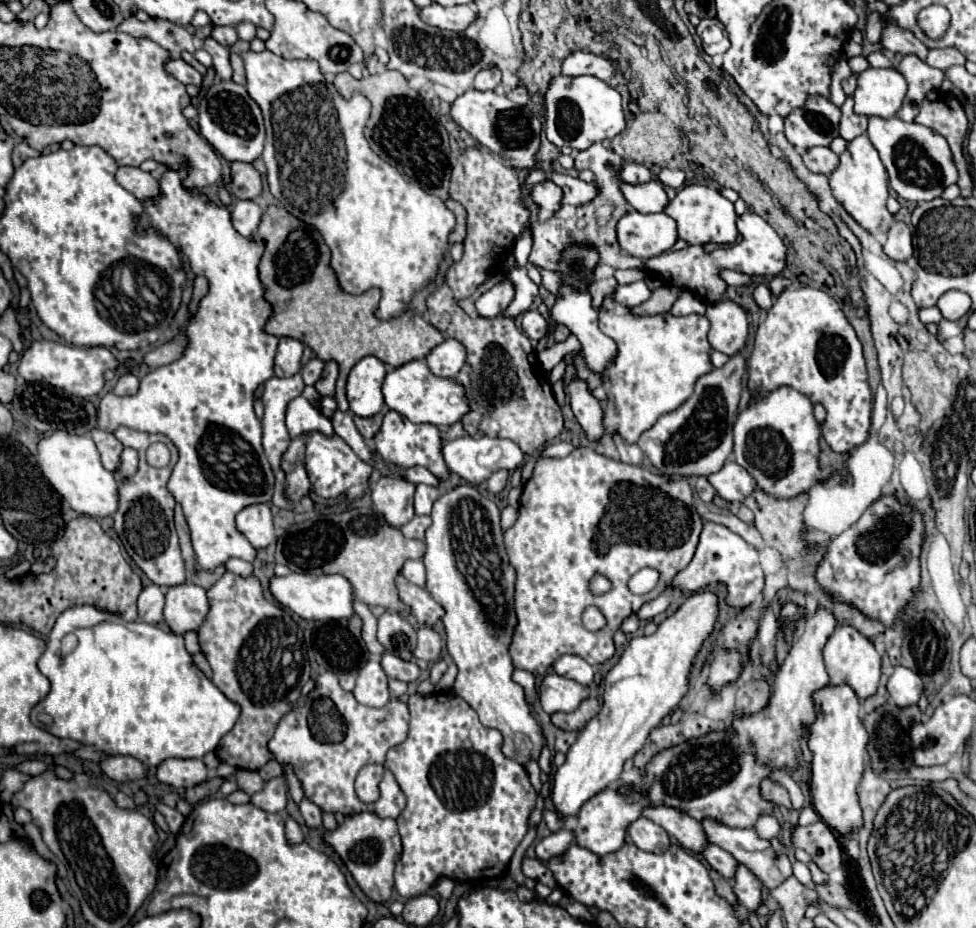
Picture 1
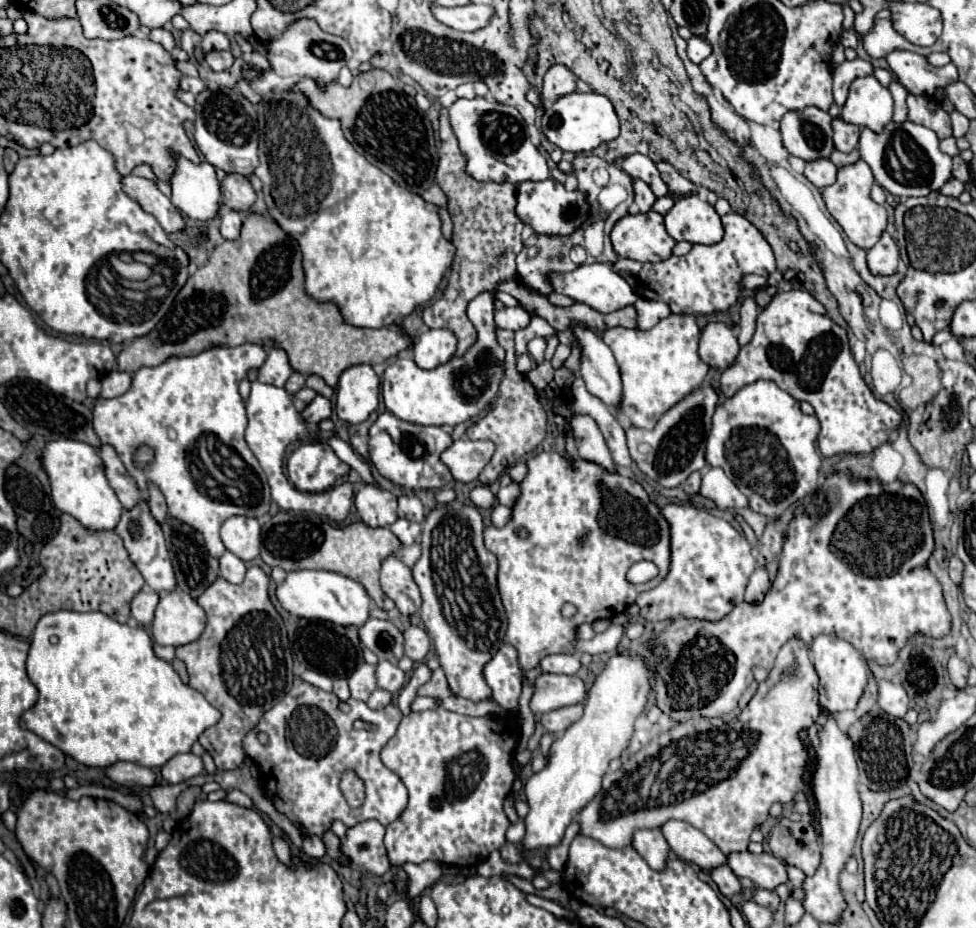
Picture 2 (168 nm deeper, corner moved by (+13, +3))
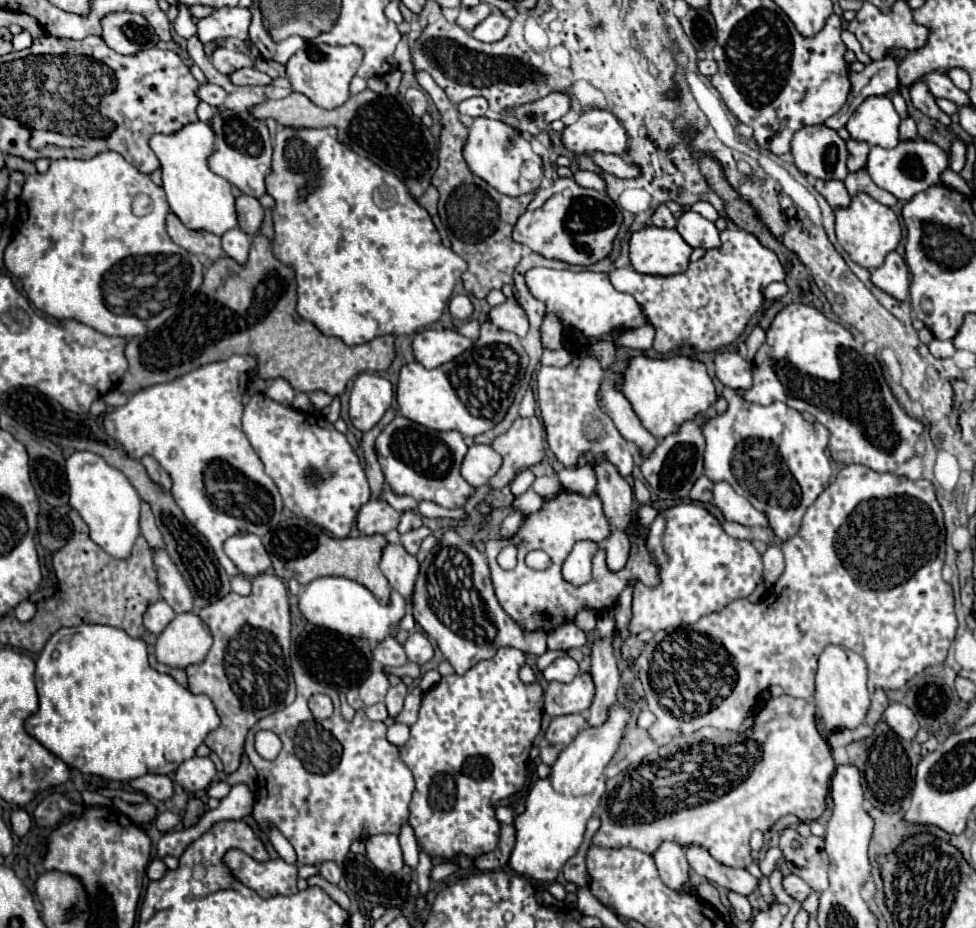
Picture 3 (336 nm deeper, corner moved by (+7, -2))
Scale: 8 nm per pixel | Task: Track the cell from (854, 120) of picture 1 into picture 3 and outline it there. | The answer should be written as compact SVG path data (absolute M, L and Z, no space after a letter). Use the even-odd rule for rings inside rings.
M853 138L847 140L847 150L849 150L849 158L847 158L847 168L849 170L859 170L867 164L867 154L869 154L869 144L867 142L857 142Z

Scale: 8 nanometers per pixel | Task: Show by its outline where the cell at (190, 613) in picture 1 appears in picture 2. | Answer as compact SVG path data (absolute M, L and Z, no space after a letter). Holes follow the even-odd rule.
M163 593L155 611L151 633L157 645L181 647L193 643L205 629L205 611L187 593Z

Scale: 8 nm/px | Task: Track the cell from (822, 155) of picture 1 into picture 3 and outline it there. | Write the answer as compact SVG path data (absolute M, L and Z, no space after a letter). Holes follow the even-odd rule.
M815 180L815 190L831 204L831 208L847 206L849 194L841 180Z

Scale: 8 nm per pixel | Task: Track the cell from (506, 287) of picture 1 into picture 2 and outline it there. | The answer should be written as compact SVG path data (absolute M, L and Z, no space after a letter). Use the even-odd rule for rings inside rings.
M477 295L467 315L477 329L477 341L465 351L463 357L453 355L447 363L427 371L415 365L413 359L395 359L383 373L383 401L385 407L403 421L419 425L449 425L455 427L477 417L499 393L499 385L505 377L505 349L497 345L495 323L493 323L493 295Z

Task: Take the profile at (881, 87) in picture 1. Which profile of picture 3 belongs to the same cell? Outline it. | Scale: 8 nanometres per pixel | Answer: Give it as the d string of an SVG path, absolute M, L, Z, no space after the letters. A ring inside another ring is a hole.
M869 96L849 118L847 130L853 140L863 140L871 146L891 148L899 142L899 114L887 96Z

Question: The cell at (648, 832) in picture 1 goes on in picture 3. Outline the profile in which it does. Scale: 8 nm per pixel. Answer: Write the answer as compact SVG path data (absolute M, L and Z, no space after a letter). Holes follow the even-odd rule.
M661 842L653 854L653 860L661 880L669 888L679 890L685 882L689 882L689 864L685 860L683 848L677 842Z

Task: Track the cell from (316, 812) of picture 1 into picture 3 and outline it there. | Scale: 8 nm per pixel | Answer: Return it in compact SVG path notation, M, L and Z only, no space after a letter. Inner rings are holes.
M327 860L327 862L321 862L317 868L319 868L319 874L321 874L323 878L327 878L329 882L333 882L333 884L337 884L337 882L341 880L341 874L343 874L343 872L341 872L339 864Z

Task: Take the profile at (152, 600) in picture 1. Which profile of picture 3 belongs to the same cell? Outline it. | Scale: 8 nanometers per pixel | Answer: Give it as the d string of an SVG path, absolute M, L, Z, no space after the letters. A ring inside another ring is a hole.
M157 600L147 608L143 616L143 624L149 632L159 634L167 626L167 622L171 622L171 618L175 618L175 612L171 610L171 606L163 600Z

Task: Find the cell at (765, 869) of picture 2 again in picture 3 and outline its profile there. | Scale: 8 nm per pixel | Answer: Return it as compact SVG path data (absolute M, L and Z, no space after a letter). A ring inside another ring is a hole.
M795 874L783 876L783 888L785 888L785 892L787 892L791 898L795 898L795 900L799 900L799 902L803 902L803 900L807 898L807 894L811 892L811 888L809 888L799 876L795 876Z

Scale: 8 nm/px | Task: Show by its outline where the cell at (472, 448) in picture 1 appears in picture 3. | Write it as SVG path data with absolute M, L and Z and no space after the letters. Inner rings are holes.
M471 444L469 452L461 462L461 476L473 486L479 488L499 470L501 456L487 444Z

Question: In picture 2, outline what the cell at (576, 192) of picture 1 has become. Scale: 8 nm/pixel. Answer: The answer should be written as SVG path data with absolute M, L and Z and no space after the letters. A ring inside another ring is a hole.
M477 97L459 99L447 111L459 141L459 149L467 159L467 173L473 179L503 183L503 173L533 173L535 181L551 177L547 161L531 143L527 125L517 109Z

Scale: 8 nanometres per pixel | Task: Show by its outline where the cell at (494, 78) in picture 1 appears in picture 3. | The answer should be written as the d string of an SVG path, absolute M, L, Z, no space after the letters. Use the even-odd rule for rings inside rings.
M473 96L459 104L459 112L465 116L471 116L471 118L483 116L487 112L487 108L489 108L489 102L483 96Z

